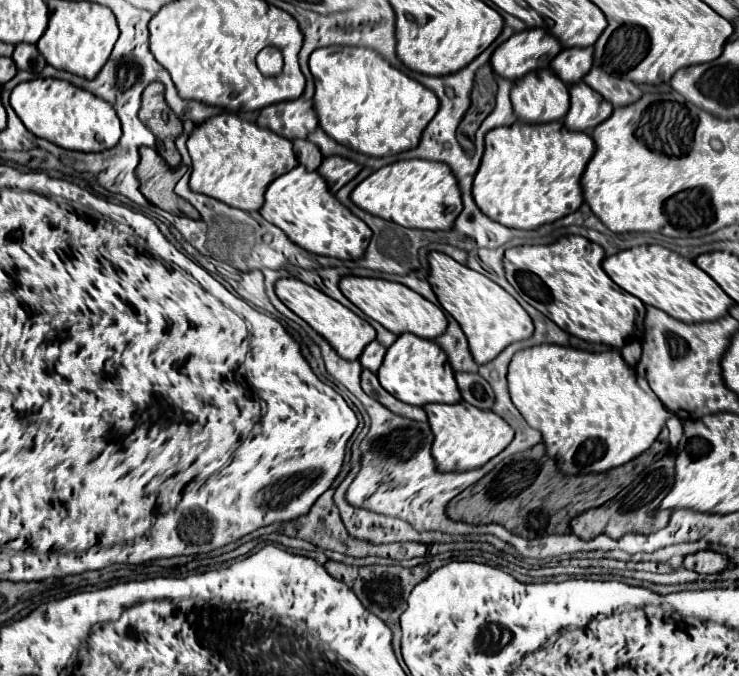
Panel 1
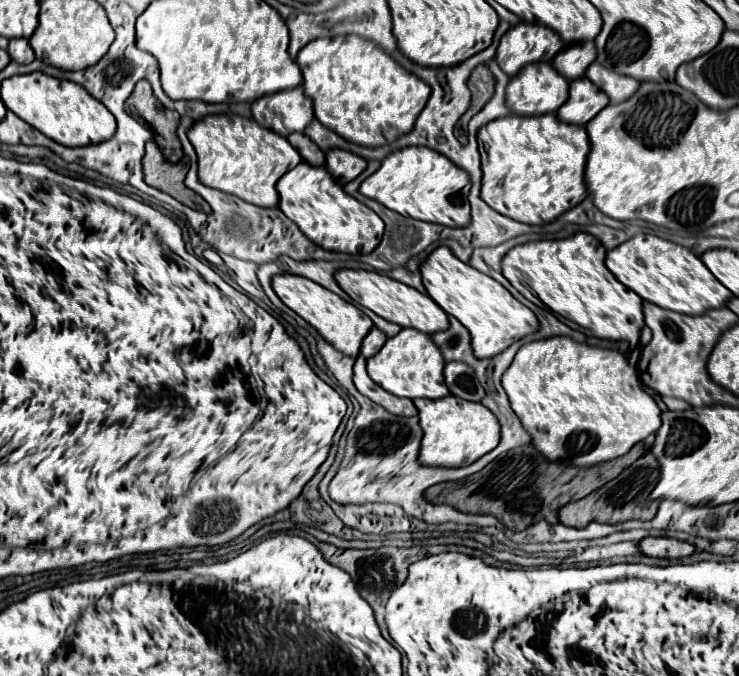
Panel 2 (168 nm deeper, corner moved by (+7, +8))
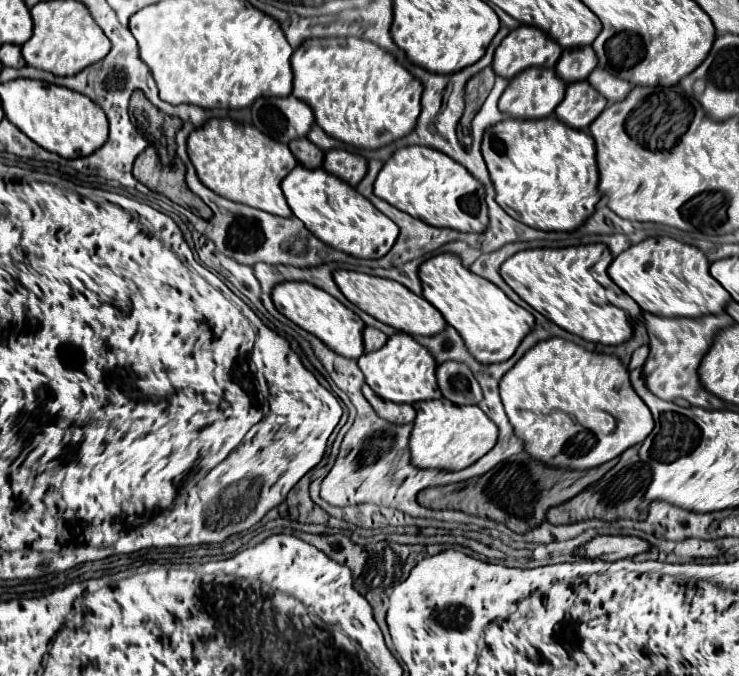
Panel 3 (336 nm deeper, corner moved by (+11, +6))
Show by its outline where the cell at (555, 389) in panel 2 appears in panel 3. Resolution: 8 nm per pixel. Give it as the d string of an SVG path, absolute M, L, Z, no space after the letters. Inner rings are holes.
M548 338L548 340L542 340L538 344L534 344L516 364L512 370L508 370L504 374L504 378L500 380L500 398L502 398L502 404L504 404L504 410L508 412L508 420L510 424L514 426L514 434L524 440L524 450L538 462L544 462L546 466L556 466L556 468L570 468L570 470L590 470L590 468L596 468L616 456L620 456L624 450L628 450L630 446L642 442L654 428L654 420L652 420L652 414L648 410L648 406L642 402L642 398L636 394L636 390L632 388L630 384L630 374L628 374L628 368L620 362L618 356L610 356L610 354L594 354L594 352L588 352L568 340L562 340L562 338Z

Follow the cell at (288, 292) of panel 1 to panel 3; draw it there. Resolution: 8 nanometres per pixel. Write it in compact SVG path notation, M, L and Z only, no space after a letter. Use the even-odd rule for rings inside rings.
M280 282L272 290L274 306L288 316L294 324L304 328L306 332L318 336L326 346L332 346L340 356L346 358L360 358L364 354L362 346L362 330L364 322L358 314L354 314L350 308L346 308L340 300L334 296L328 296L324 290L316 288L310 282Z

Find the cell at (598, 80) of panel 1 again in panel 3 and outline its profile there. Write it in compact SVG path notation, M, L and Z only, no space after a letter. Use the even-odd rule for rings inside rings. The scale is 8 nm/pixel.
M596 68L586 80L590 82L590 86L594 86L608 100L608 104L624 100L628 96L628 92L632 90L630 82L624 82L624 80L616 78L614 74L608 74L602 68Z

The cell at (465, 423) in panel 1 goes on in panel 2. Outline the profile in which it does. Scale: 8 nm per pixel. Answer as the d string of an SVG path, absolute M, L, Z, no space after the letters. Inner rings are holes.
M452 394L438 400L416 398L418 418L422 426L422 444L420 444L420 464L424 466L468 466L494 450L500 442L500 424L492 412L480 402L460 400Z

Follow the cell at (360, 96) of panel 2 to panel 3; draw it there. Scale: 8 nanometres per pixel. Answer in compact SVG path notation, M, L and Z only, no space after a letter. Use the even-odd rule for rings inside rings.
M360 38L304 40L292 54L296 98L312 106L316 124L332 138L376 150L412 130L420 114L422 84L386 50Z

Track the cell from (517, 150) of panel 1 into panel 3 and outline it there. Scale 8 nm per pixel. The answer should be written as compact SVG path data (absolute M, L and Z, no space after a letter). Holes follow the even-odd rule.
M554 116L540 120L506 118L490 126L484 132L482 156L496 190L496 202L500 202L502 210L508 210L508 216L526 226L556 232L574 230L594 212L594 206L600 200L598 170L594 160L596 148L592 136L584 130L572 130L570 126L564 126L564 122Z

